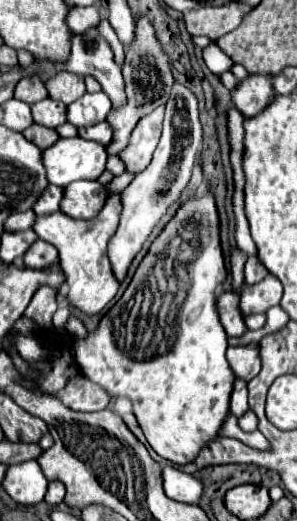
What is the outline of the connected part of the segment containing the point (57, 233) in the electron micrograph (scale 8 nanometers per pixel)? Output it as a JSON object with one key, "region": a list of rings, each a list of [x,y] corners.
{"region":[[[122,193],[114,195],[114,199],[108,199],[106,207],[90,221],[70,219],[68,215],[62,215],[62,211],[36,219],[34,225],[36,235],[52,243],[60,253],[60,265],[66,273],[68,283],[68,301],[84,313],[102,311],[118,291],[114,271],[110,271],[110,259],[106,255],[106,247],[118,227],[120,205],[122,205]]]}

